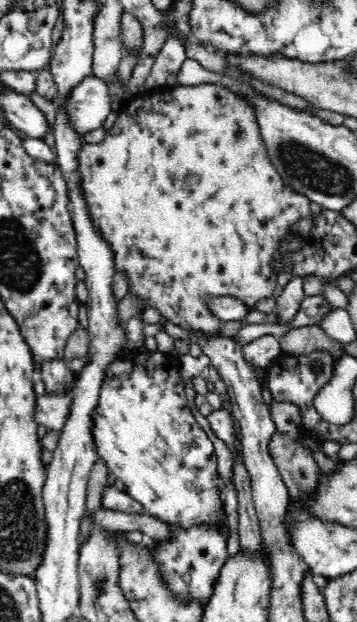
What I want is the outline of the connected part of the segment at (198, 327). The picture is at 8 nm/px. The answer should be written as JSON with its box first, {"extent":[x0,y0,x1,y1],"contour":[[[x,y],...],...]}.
{"extent":[77,84,311,340],"contour":[[[199,84],[199,86],[173,86],[169,90],[165,90],[165,94],[153,94],[153,96],[141,96],[139,102],[129,100],[121,112],[119,118],[115,122],[115,126],[109,130],[107,140],[103,140],[103,144],[87,144],[83,142],[79,152],[77,152],[77,164],[79,164],[79,176],[81,176],[81,186],[79,192],[87,204],[87,212],[89,212],[89,220],[95,228],[95,232],[103,238],[103,242],[107,242],[109,250],[113,252],[113,268],[115,274],[125,274],[129,280],[129,288],[127,288],[127,296],[131,300],[139,300],[143,308],[137,310],[137,314],[141,316],[147,308],[157,308],[161,310],[163,318],[173,324],[179,326],[183,330],[189,332],[199,332],[199,338],[207,340],[207,338],[223,338],[221,336],[221,320],[217,316],[211,314],[205,298],[213,298],[213,296],[231,296],[241,300],[249,310],[253,310],[255,302],[261,298],[271,298],[277,296],[277,280],[279,274],[273,272],[271,268],[271,254],[275,250],[281,250],[279,240],[291,232],[291,226],[297,224],[299,220],[307,218],[311,214],[311,202],[307,198],[303,198],[303,194],[295,192],[293,188],[289,188],[281,176],[277,174],[277,170],[271,164],[271,158],[267,156],[265,144],[261,140],[259,134],[259,126],[255,122],[255,112],[243,102],[239,100],[235,94],[231,94],[229,90],[225,90],[223,86],[217,84]]]}

